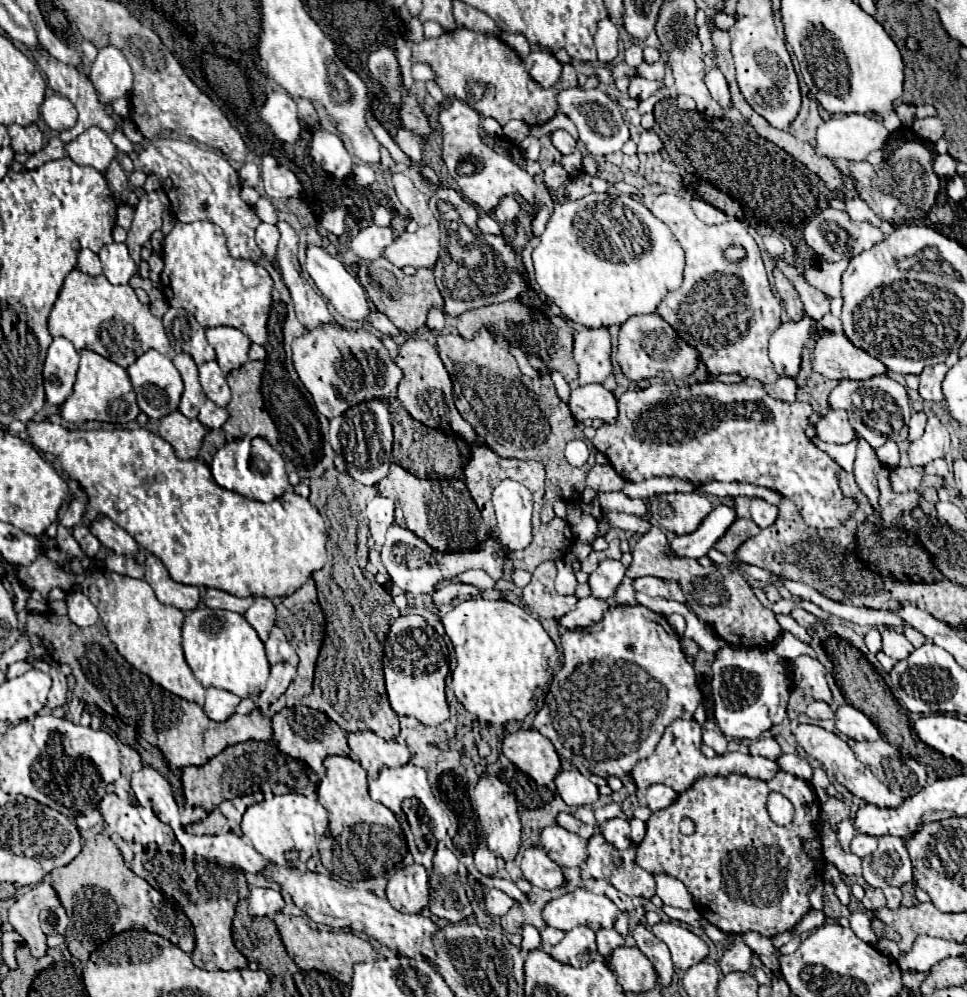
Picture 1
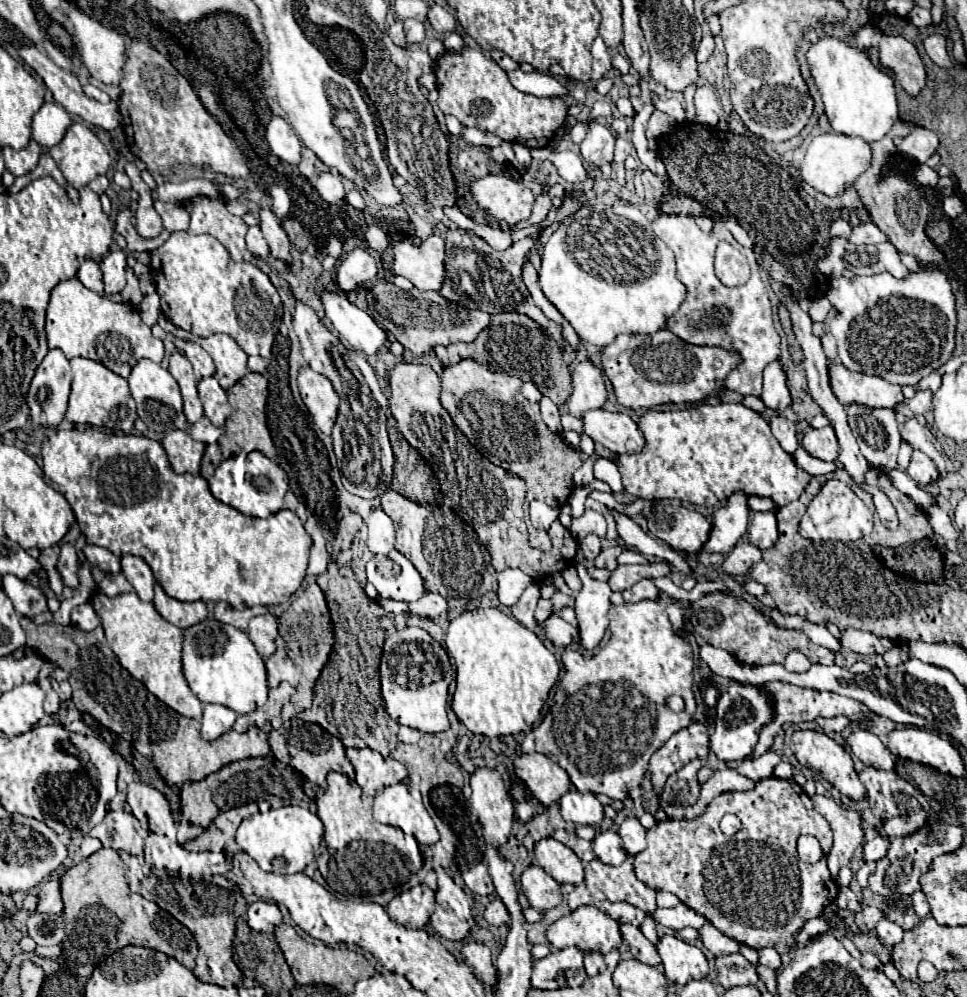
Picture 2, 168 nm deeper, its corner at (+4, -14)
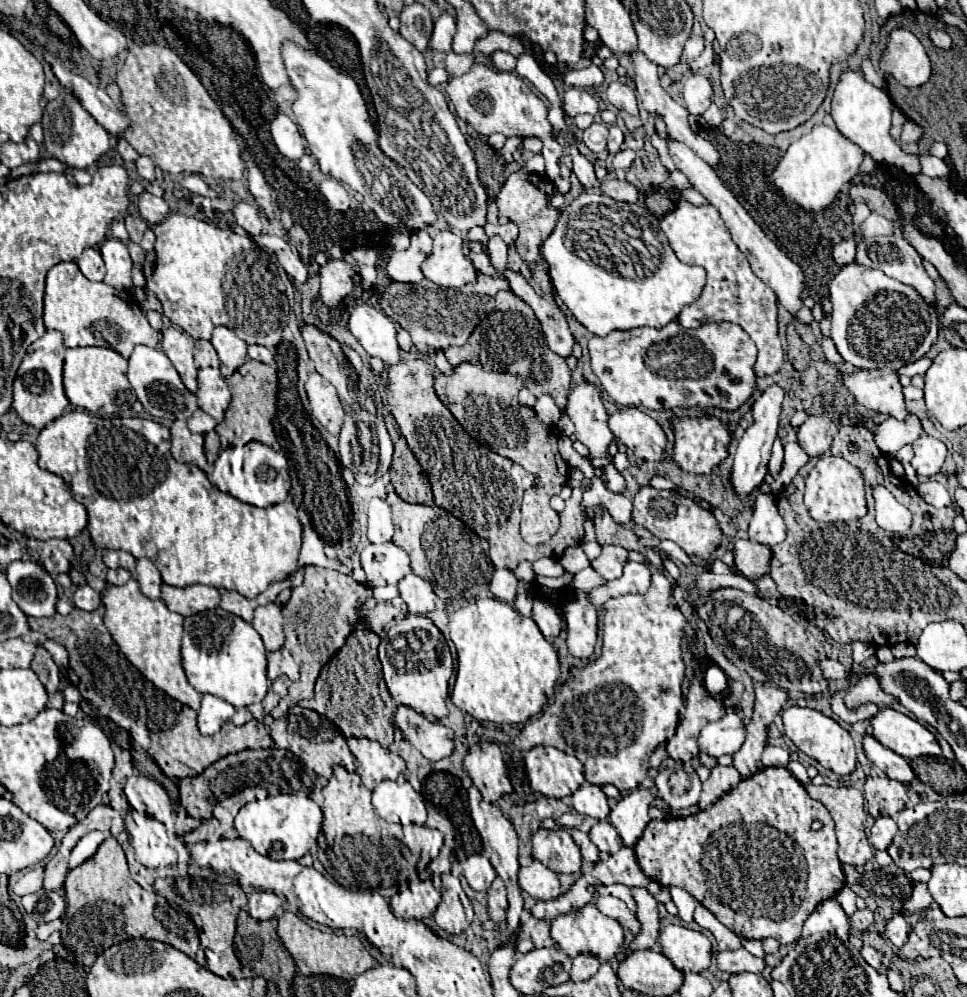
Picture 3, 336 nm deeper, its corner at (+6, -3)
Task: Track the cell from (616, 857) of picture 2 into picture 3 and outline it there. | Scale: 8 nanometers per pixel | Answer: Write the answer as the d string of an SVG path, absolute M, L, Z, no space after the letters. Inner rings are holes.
M597 821L591 827L589 837L597 845L597 849L603 851L603 853L617 853L623 847L617 829L609 821Z

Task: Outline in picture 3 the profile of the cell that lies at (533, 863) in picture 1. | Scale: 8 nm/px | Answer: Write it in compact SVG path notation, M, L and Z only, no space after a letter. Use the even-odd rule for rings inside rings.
M541 861L519 869L519 885L537 901L551 901L561 895L557 873L547 869Z

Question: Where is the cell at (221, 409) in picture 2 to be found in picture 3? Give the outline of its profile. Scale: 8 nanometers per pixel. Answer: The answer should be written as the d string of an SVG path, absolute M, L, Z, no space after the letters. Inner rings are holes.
M213 367L199 369L199 389L197 389L199 407L207 411L217 423L221 423L229 401L231 401L229 385L221 377L219 369Z

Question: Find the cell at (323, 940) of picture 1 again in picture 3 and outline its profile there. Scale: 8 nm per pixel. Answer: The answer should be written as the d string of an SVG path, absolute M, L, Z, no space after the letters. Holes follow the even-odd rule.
M285 911L277 917L277 933L287 947L287 951L293 955L297 969L301 975L333 975L339 979L355 979L363 971L377 967L377 961L369 955L369 951L363 947L363 943L357 937L347 937L343 933L323 933L319 929L313 929L307 925L301 917L297 917L291 911Z

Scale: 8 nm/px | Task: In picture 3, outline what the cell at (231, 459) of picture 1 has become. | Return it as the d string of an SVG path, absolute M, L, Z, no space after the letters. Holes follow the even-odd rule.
M251 441L242 448L221 447L219 457L215 461L215 471L209 477L211 483L217 485L223 493L229 493L235 499L255 505L255 507L269 507L275 503L283 503L291 489L291 478L285 454L277 453L259 441ZM269 465L271 465L271 479L269 479Z

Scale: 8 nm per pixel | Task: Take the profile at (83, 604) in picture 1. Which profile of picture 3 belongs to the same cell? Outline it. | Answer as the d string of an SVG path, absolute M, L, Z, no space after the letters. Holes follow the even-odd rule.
M83 585L83 587L77 587L73 601L75 601L75 607L83 611L95 611L101 605L101 595L93 591L89 585Z

